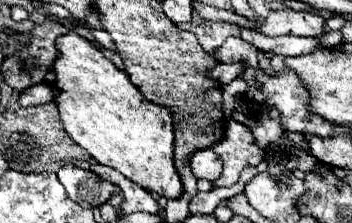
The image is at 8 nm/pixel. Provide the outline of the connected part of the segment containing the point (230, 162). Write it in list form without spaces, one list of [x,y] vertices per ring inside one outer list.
[[[228,120],[224,128],[224,136],[212,144],[212,150],[222,158],[224,172],[218,180],[212,182],[218,186],[234,186],[240,180],[240,174],[248,166],[256,166],[262,162],[262,152],[254,142],[254,136],[248,126]]]

